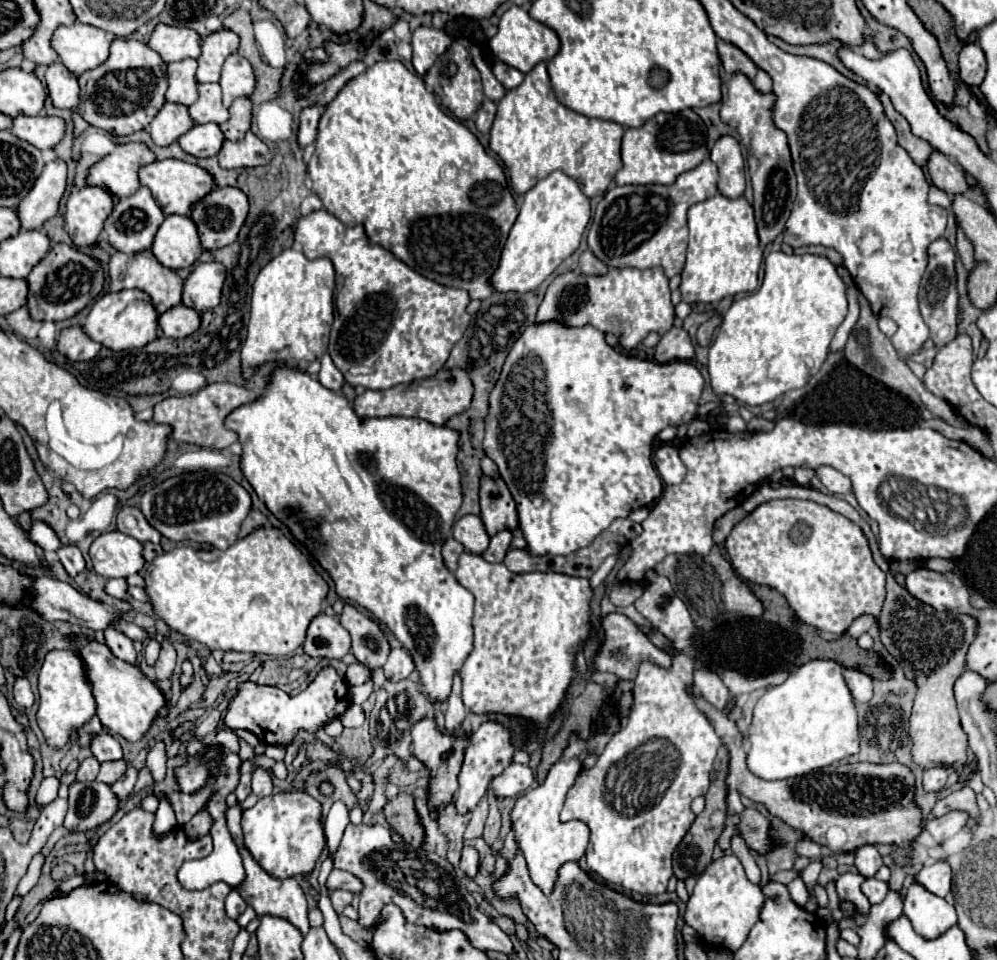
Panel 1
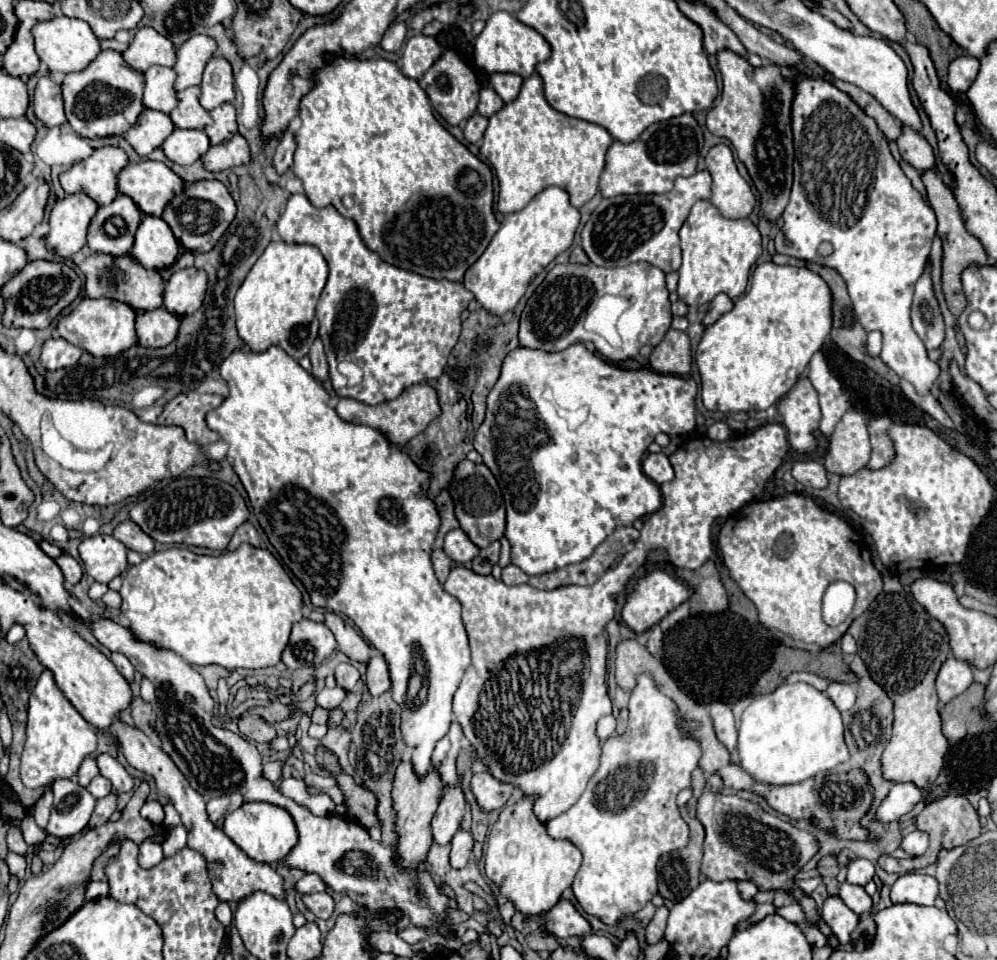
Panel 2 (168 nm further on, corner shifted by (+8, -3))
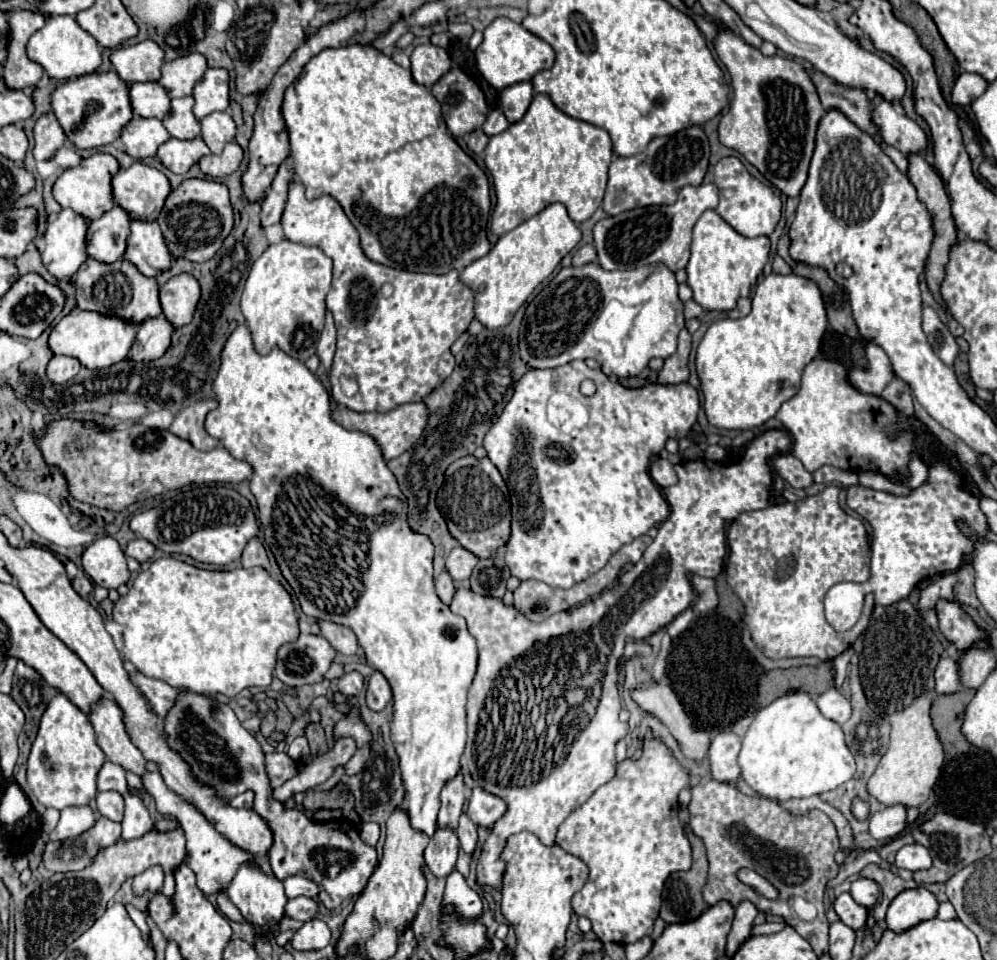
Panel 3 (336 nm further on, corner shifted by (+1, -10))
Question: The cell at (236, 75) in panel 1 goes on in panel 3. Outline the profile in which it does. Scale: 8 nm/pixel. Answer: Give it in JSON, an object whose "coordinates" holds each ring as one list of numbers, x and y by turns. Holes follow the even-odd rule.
{"coordinates":[[207,69,203,79,193,89,197,119,203,119,215,111,229,109,229,73,227,69]]}

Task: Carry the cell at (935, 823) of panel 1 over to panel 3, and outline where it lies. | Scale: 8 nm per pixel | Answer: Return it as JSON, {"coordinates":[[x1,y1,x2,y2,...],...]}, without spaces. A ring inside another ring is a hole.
{"coordinates":[[913,843,913,845,905,845,897,851,895,857,895,865,909,869,909,871,917,871,917,869,929,869,931,867,931,853,927,847]]}

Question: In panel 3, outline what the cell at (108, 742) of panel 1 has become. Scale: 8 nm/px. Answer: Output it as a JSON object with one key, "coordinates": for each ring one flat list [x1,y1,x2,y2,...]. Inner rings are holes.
{"coordinates":[[127,791,125,795,125,815,123,815,123,839,135,839,141,837,145,831,153,829,153,821,149,817,147,807,143,805,141,797,135,791]]}

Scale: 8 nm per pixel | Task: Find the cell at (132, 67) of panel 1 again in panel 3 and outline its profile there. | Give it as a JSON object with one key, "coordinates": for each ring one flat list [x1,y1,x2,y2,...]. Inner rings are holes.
{"coordinates":[[117,71,91,73,65,81,53,91,51,105,65,135,79,149,93,149,113,143,121,135,121,129,133,119,129,85,117,75]]}

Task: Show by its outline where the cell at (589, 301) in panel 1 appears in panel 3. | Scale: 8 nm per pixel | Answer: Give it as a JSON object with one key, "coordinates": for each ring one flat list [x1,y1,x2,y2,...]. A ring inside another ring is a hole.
{"coordinates":[[597,263,583,267,561,269,549,285,529,303,519,331,521,359,535,369,553,369,573,359,593,357,601,363,605,375,635,377,639,375,651,357,669,357,677,349,677,335,683,329,683,303,677,297,675,273,665,265,645,265,633,271,605,271],[611,299,623,305,647,305,637,317,629,339,623,341,625,351,615,355,607,341,597,341,591,333,591,325,601,309,601,303]]}

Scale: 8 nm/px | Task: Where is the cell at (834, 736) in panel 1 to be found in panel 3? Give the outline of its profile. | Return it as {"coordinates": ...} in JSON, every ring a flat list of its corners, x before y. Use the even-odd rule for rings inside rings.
{"coordinates":[[805,691,787,693,757,711,743,737,739,765,747,785,781,801,831,791,855,773,855,759,845,745,841,725,823,717,815,699]]}

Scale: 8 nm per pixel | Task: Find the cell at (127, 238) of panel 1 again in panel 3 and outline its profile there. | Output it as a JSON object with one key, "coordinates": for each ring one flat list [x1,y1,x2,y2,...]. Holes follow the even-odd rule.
{"coordinates":[[115,205,103,217,91,221,87,231,87,255,101,263,115,263,127,251,131,233,129,213]]}

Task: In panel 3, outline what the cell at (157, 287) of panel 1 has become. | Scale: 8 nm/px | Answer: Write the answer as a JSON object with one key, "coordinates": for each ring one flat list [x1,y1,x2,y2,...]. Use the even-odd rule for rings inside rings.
{"coordinates":[[87,259,81,269,71,277,77,285,77,307,87,311,97,311,109,317,121,317,129,323,143,323,149,317,161,315,161,303,157,303,159,285,155,279,145,277,139,269,127,259,119,259,111,265,99,263,95,259]]}

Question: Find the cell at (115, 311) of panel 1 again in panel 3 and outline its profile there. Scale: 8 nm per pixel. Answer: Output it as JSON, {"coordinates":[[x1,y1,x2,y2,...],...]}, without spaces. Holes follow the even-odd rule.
{"coordinates":[[73,309,51,329,49,335,49,349,55,355,77,357,81,365,87,369,103,369,123,361,129,355,133,343,135,343,135,327,131,323,95,311,83,311,83,309]]}

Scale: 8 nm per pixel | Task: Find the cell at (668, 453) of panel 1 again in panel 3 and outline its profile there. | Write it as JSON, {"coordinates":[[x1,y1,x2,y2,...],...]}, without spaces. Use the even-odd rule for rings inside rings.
{"coordinates":[[655,459,655,461,651,463,649,475,651,475,653,481,655,481,659,487,663,487,663,489,677,483,677,473,675,473,673,465,671,465,667,459]]}

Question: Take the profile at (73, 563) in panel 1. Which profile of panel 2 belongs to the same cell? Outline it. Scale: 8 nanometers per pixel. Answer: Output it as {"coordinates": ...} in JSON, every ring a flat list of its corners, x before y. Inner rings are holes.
{"coordinates":[[64,554,64,556,60,556,60,558,56,560,56,564,58,564,60,570,64,572,66,582,70,582,70,584,80,582,80,578,82,578,82,566,78,564,78,560,74,560,72,556]]}

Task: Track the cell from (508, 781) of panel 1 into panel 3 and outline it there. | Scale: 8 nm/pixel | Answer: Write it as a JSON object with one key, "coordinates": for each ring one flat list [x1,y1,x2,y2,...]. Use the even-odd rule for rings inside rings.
{"coordinates":[[477,785,473,787,473,793,469,797,467,813,473,823,481,827,491,827,507,813,507,803,501,797,487,793,483,787]]}

